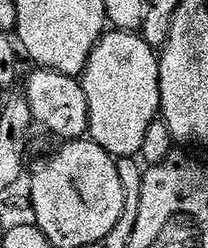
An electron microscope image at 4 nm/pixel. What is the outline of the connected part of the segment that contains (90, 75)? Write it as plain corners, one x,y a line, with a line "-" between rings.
113,29
94,48
82,75
90,108
88,134
119,160
136,158
150,124
160,114
160,60
157,51
139,33

